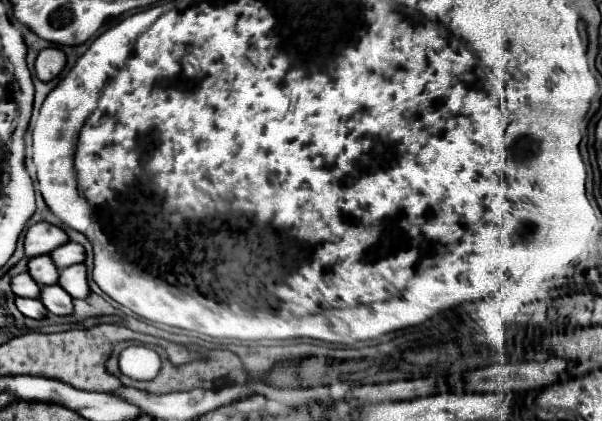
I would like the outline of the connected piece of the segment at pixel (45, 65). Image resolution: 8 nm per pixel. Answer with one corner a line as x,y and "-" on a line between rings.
49,47
49,49
43,49
39,55
37,55
37,61
35,61
35,73
41,81
51,81
55,79
65,67
65,53
57,47

